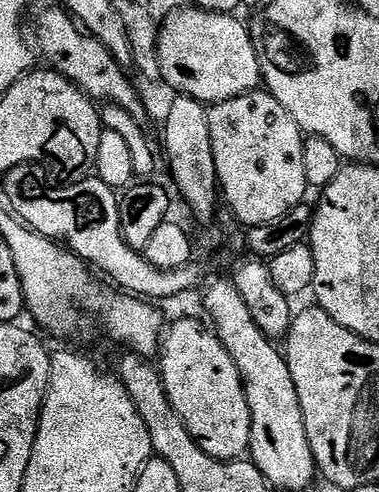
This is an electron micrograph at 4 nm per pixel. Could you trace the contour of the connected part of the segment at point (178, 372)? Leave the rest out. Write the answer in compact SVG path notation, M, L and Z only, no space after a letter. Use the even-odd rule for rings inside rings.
M184 317L167 326L158 350L160 380L178 419L182 419L196 445L214 459L235 461L243 458L252 444L250 407L230 351L226 351L215 332L205 325Z

